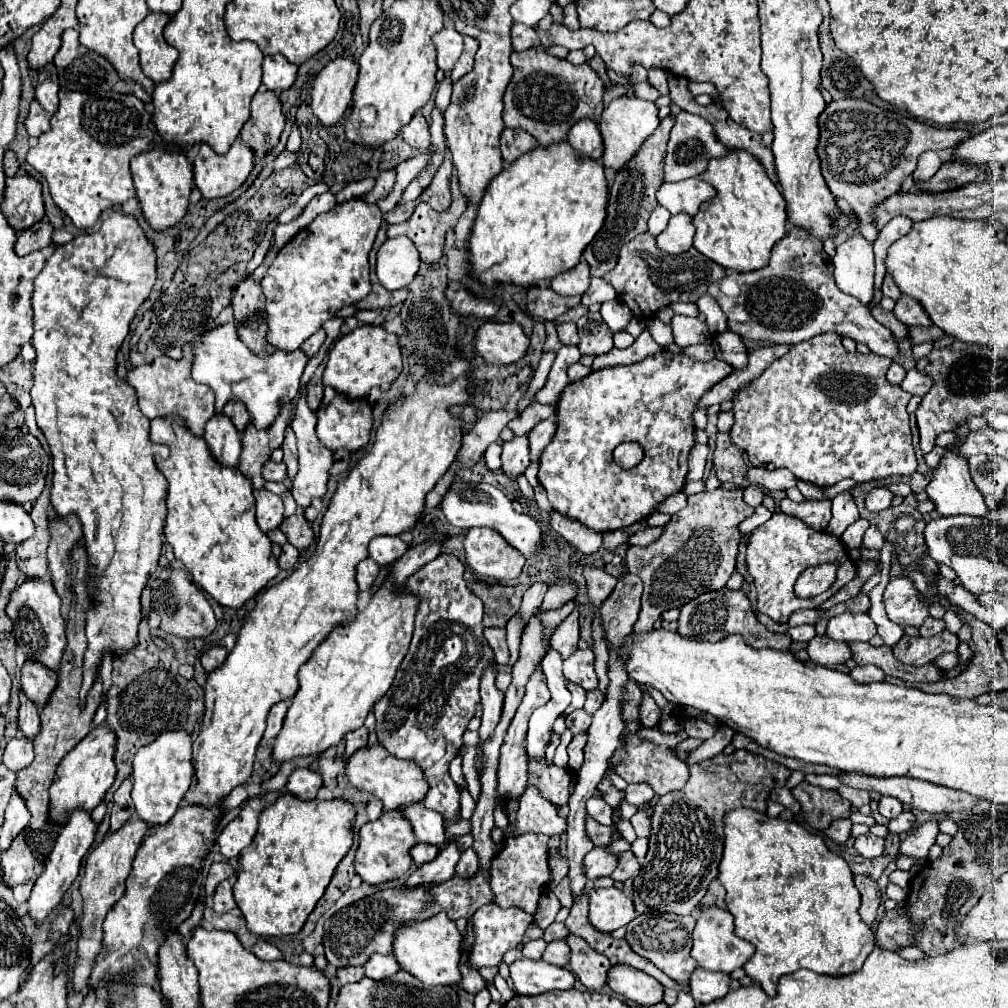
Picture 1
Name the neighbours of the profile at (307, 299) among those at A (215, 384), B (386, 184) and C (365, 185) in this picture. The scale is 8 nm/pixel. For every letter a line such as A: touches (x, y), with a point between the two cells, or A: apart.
A: touches (288, 350)
B: touches (367, 201)
C: touches (349, 199)

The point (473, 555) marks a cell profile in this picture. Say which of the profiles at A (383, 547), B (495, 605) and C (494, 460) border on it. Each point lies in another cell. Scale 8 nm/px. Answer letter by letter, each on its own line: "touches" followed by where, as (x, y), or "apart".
A: apart
B: touches (498, 581)
C: apart

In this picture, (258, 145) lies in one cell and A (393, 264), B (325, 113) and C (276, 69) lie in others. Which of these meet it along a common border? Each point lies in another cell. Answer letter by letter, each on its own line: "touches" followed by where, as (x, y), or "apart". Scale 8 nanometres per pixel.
A: apart
B: apart
C: touches (270, 90)

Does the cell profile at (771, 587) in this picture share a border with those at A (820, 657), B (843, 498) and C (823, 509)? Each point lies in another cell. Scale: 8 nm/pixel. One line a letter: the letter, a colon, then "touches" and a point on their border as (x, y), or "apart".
A: apart
B: touches (832, 534)
C: touches (802, 521)

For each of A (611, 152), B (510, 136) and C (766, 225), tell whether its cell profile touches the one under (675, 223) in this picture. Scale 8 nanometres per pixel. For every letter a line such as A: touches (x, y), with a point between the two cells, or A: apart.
A: apart
B: apart
C: touches (694, 231)

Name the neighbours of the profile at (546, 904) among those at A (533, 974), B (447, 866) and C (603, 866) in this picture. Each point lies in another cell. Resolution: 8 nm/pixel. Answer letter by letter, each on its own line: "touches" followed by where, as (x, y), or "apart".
A: apart
B: apart
C: apart

